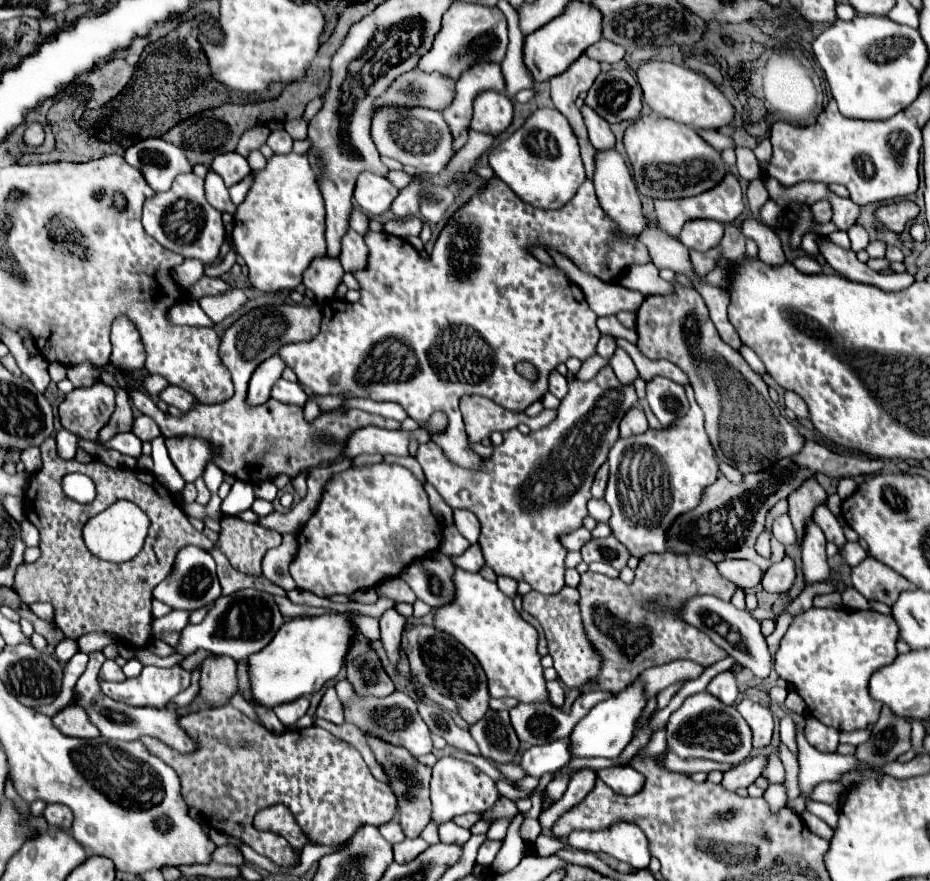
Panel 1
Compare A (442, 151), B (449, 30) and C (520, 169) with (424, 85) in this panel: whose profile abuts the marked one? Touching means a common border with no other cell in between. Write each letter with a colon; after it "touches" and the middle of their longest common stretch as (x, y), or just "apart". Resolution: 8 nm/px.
A: touches (408, 106)
B: touches (435, 72)
C: apart

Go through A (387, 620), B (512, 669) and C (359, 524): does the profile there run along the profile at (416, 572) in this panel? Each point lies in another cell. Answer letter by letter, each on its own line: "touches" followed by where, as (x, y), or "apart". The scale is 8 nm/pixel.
A: apart
B: touches (454, 591)
C: touches (416, 559)

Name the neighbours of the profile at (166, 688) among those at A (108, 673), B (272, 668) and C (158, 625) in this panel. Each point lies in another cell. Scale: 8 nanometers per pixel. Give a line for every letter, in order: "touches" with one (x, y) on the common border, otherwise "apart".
A: touches (112, 681)
B: apart
C: apart

